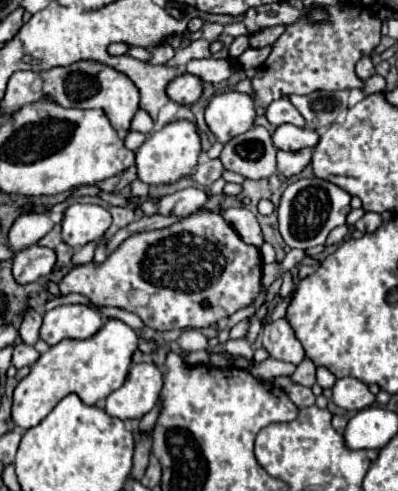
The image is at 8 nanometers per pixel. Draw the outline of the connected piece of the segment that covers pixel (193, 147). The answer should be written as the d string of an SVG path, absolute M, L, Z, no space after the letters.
M177 120L161 130L157 130L151 138L143 142L143 146L135 152L135 166L137 166L137 178L143 184L149 186L165 186L175 184L179 178L191 174L191 170L197 164L201 152L201 140L195 130L195 126L189 120Z

